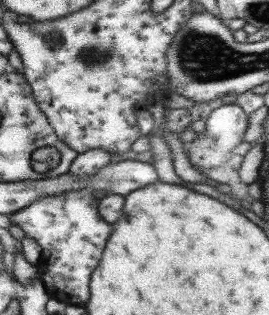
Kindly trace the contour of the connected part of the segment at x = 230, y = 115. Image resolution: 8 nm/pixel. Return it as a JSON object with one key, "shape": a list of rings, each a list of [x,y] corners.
{"shape":[[[223,105],[215,109],[206,121],[207,128],[197,133],[187,155],[199,172],[219,168],[229,161],[233,149],[243,143],[243,133],[249,125],[245,111],[237,105]]]}

